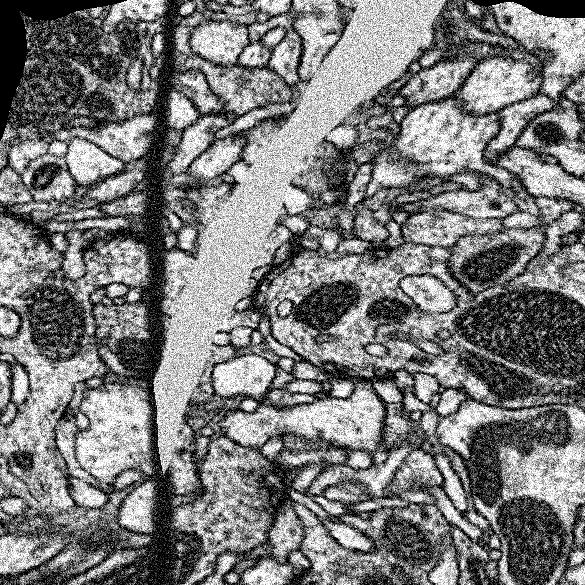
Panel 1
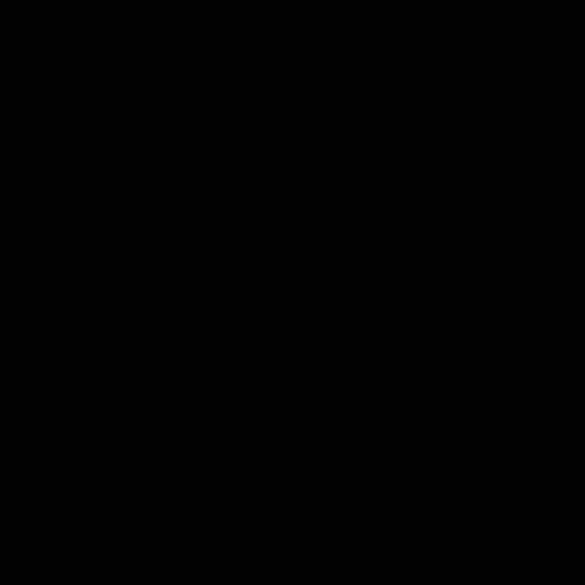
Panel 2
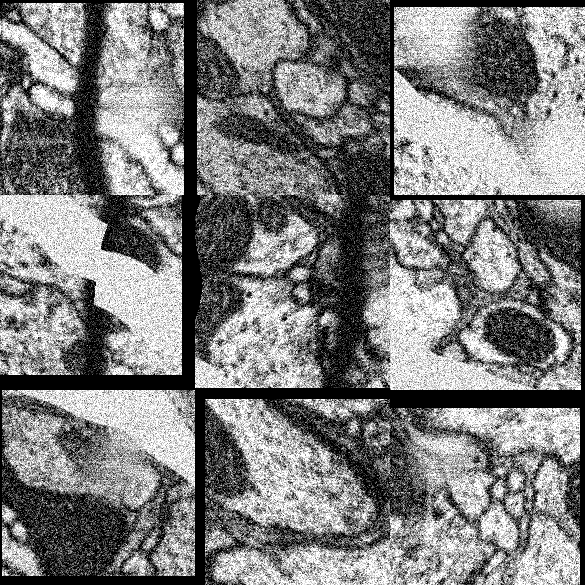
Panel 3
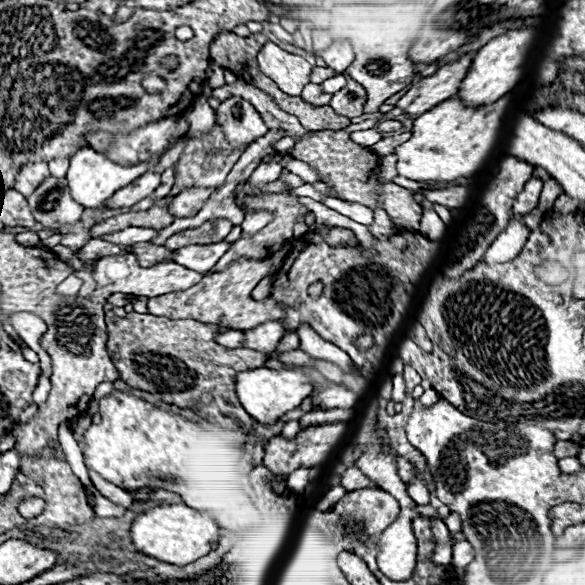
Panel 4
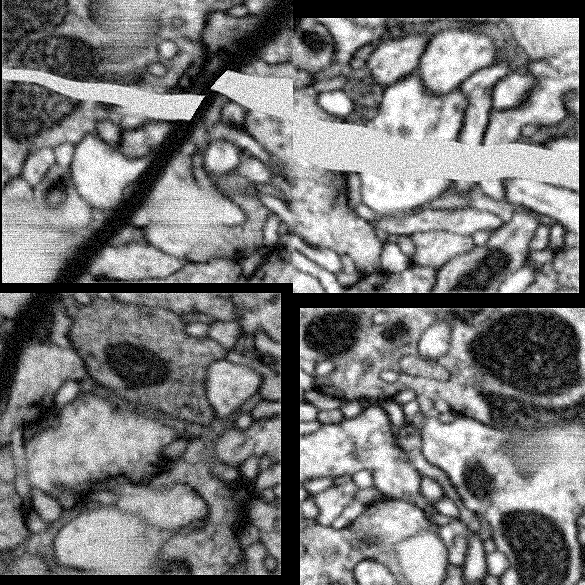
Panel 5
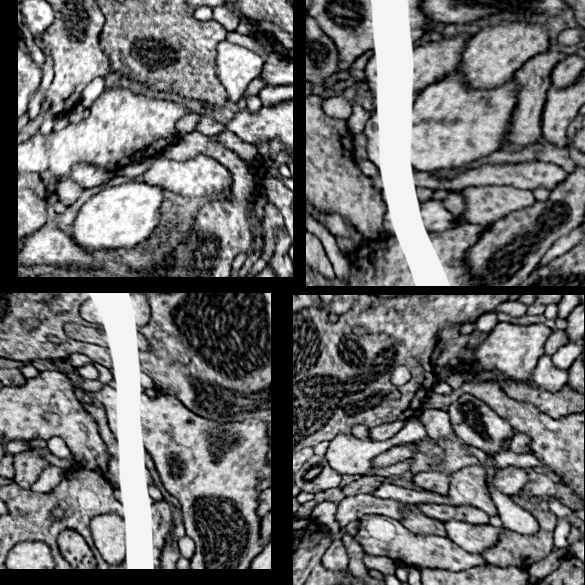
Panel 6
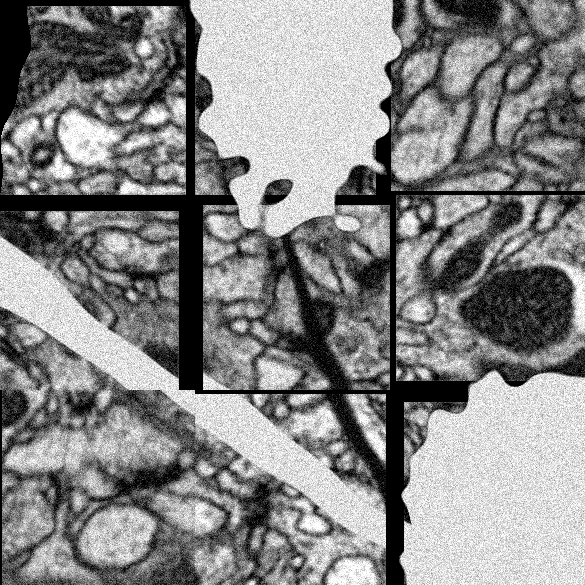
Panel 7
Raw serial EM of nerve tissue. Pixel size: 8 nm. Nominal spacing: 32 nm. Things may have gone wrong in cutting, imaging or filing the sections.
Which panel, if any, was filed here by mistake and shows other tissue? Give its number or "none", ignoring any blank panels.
3

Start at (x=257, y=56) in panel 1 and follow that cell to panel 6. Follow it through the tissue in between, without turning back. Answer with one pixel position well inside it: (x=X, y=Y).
(x=546, y=376)

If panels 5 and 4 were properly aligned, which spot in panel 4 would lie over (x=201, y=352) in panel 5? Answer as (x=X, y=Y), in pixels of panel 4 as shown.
(x=230, y=362)

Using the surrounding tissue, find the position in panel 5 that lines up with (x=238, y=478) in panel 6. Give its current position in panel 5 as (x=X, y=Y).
(x=553, y=495)

